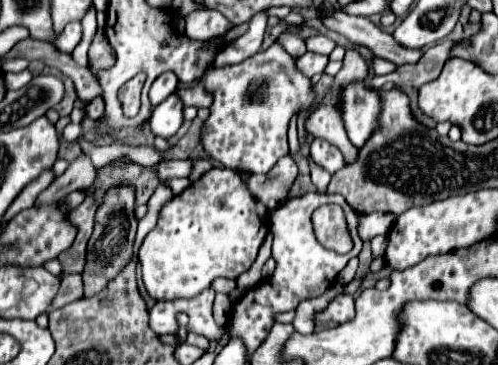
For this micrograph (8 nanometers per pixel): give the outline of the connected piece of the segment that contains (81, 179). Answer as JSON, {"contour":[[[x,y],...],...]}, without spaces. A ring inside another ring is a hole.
{"contour":[[[82,154],[80,158],[76,158],[62,176],[58,176],[44,192],[38,194],[34,206],[40,208],[44,204],[52,206],[52,204],[58,204],[66,194],[70,194],[72,190],[82,190],[82,188],[88,188],[92,182],[94,182],[94,176],[96,176],[96,170],[90,162],[90,158],[86,154]]]}

